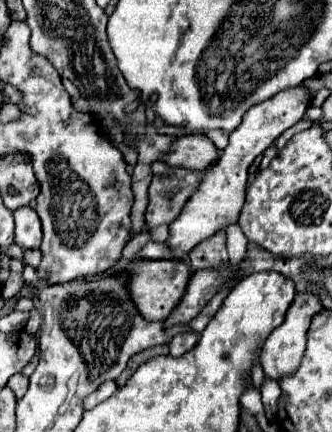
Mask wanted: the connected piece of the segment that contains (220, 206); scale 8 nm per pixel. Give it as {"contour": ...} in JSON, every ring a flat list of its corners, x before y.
{"contour":[[293,87,279,91,277,95,253,105,245,115,241,125,229,133,229,145,225,147,217,167,213,167,201,181,199,189,191,195,191,199,185,203,185,209,181,215,169,225,171,237,169,245,173,247,173,259,183,259,199,241,215,235,219,229,235,223,239,219,241,207,245,203,245,183,247,183,247,169,259,157,273,141,293,127,303,113,309,107,311,93,305,87]]}

